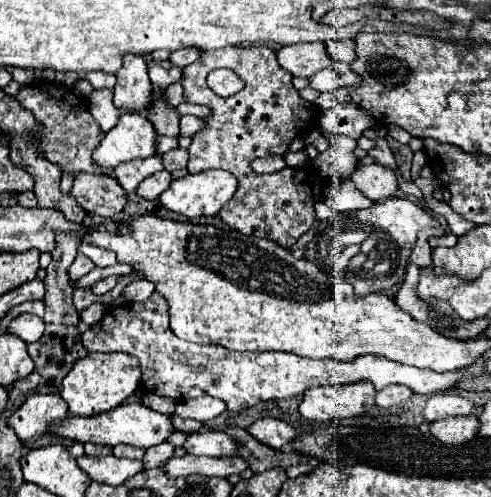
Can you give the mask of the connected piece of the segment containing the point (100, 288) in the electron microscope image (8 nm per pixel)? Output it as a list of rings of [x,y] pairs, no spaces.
[[[107,277],[107,279],[97,281],[97,283],[91,287],[91,291],[93,291],[95,295],[105,295],[105,293],[109,293],[115,285],[117,285],[117,277]]]

